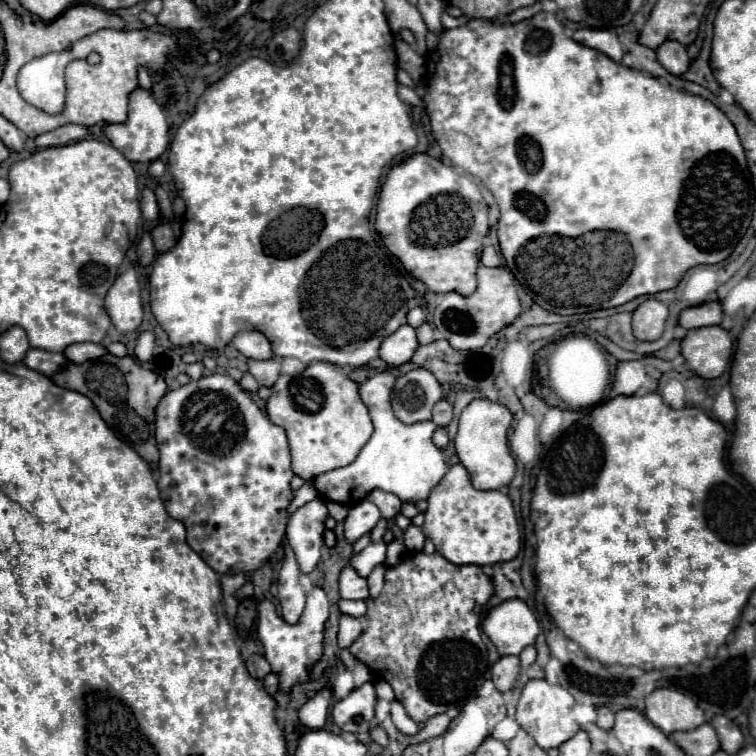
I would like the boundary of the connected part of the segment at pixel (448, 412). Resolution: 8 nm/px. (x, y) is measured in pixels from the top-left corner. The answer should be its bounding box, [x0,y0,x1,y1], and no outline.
[432,399,452,427]

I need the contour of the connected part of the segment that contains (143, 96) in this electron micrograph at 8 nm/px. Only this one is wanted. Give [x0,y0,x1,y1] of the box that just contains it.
[102,87,168,163]

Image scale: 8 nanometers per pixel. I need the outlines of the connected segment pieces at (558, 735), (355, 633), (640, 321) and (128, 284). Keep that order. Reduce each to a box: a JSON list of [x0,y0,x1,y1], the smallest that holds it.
[[516,679,580,751],[338,615,364,649],[632,299,668,341],[106,267,142,331]]

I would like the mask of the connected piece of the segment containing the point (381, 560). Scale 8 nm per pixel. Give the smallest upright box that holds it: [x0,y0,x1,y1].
[350,537,386,577]

